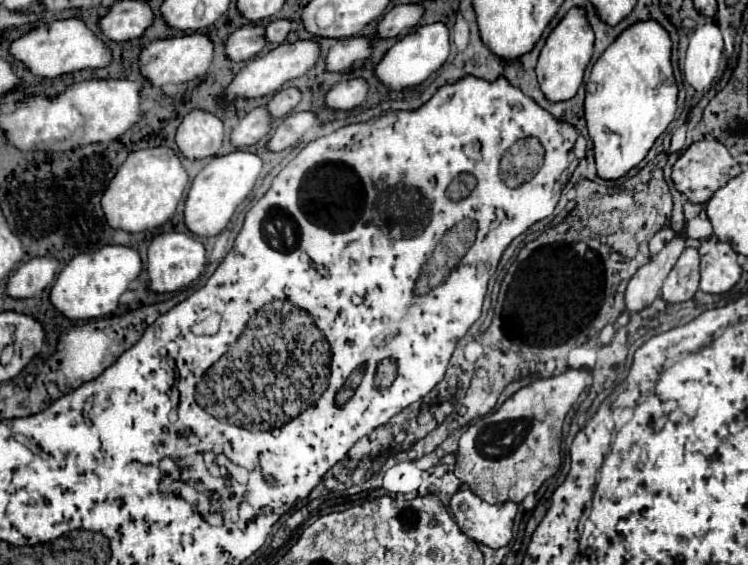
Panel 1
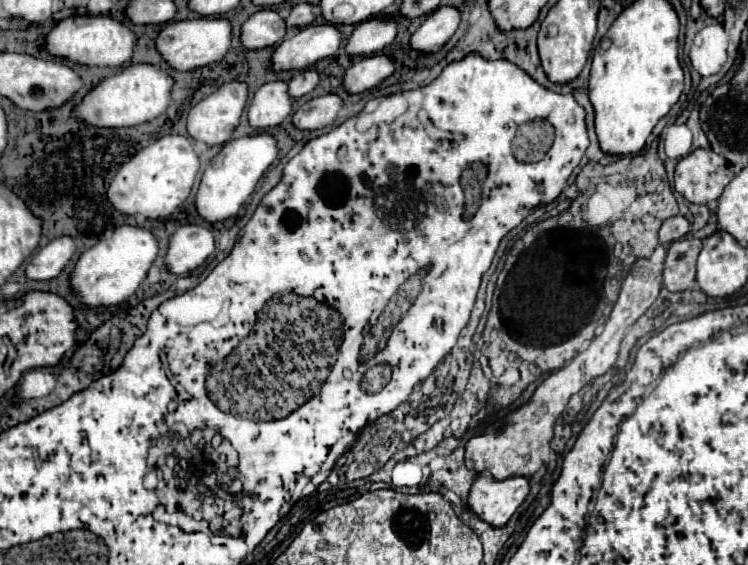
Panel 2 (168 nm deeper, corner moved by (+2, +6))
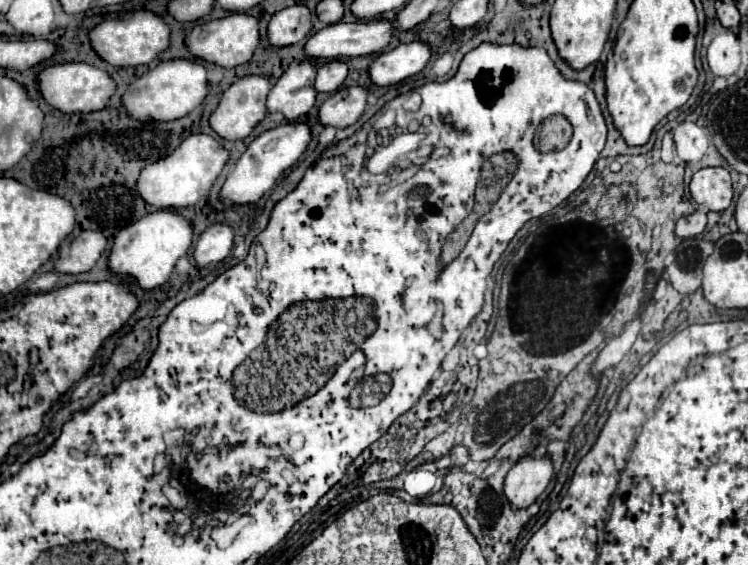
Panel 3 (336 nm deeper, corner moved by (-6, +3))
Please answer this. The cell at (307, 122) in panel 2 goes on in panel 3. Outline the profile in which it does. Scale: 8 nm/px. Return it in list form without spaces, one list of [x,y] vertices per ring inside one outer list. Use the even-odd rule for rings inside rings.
[[[358,85],[340,87],[318,109],[318,121],[336,129],[354,125],[364,113],[368,91]]]

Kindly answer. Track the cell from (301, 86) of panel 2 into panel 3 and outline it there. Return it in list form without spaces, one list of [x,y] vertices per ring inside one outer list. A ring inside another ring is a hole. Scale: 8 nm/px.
[[[328,61],[318,69],[314,87],[318,93],[332,93],[344,83],[346,75],[348,75],[348,67],[344,61]]]

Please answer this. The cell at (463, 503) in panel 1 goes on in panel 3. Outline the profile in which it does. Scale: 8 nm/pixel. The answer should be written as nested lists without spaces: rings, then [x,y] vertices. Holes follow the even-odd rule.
[[[524,457],[504,479],[504,495],[516,509],[530,507],[546,489],[552,477],[552,465],[546,457]]]

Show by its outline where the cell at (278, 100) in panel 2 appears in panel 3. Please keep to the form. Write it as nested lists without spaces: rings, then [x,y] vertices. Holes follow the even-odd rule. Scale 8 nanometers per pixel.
[[[308,61],[290,65],[268,93],[266,107],[270,113],[282,113],[288,121],[306,115],[316,99],[314,67]]]

